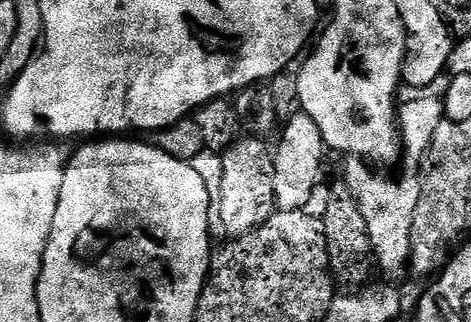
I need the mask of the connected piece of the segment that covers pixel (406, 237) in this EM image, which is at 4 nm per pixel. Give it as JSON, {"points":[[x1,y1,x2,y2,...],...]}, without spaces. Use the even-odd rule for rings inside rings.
{"points":[[348,158,343,167,348,180,367,181,368,189,358,192,359,206,367,215,369,227,369,239,373,250,374,260,388,273,395,277,402,269,406,270,411,255,411,228,415,219,415,212,419,210,421,194,421,181,417,176,403,177,400,181,386,181,383,177,368,171,364,160,360,158]]}

